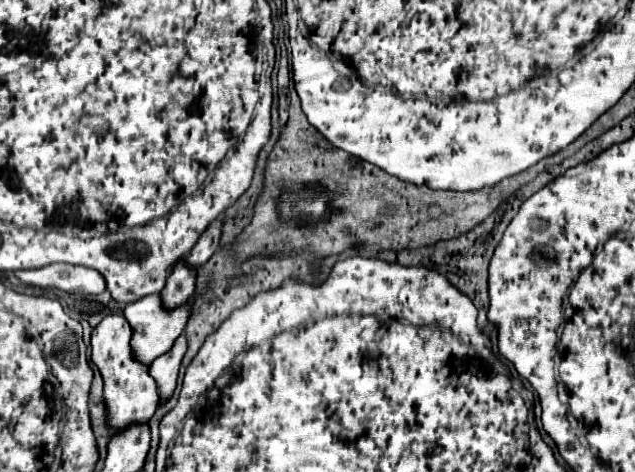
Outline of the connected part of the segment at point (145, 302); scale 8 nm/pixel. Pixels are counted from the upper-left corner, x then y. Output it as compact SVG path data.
M147 295L135 303L127 303L123 307L123 315L127 317L133 335L131 335L131 351L135 355L135 359L139 359L139 363L151 363L153 359L157 359L159 355L163 355L165 351L171 349L173 341L183 333L183 327L187 323L187 317L191 313L191 303L193 299L189 299L187 305L173 309L167 313L167 309L163 309L161 305L161 297L159 295Z

